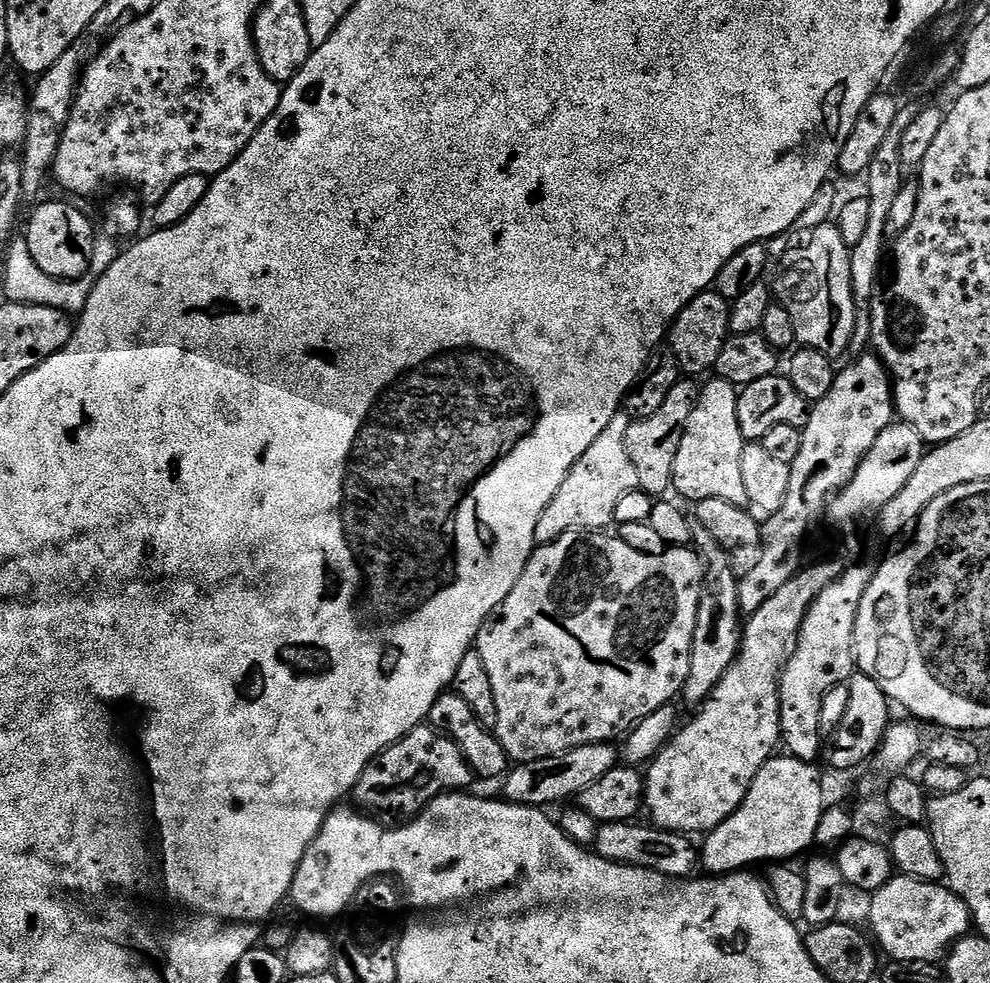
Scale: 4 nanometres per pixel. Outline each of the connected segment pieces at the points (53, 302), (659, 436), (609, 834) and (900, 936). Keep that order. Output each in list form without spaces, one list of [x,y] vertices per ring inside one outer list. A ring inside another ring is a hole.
[[[104,234],[97,235],[96,245],[92,251],[92,265],[88,272],[82,274],[76,280],[59,280],[46,270],[41,270],[38,262],[30,258],[30,246],[27,239],[16,238],[8,246],[6,259],[8,259],[8,296],[7,299],[13,304],[37,304],[38,306],[50,306],[54,310],[62,310],[69,314],[79,314],[83,312],[94,286],[110,270],[110,266],[122,251],[121,245],[116,245],[110,237]]]
[[[681,378],[670,389],[666,402],[655,414],[641,420],[633,419],[626,430],[626,454],[630,454],[630,462],[634,462],[634,471],[638,473],[638,489],[651,498],[660,498],[664,491],[672,488],[674,474],[674,458],[678,458],[678,446],[682,446],[682,434],[686,430],[686,422],[690,422],[690,414],[700,397],[702,384],[696,378]]]
[[[615,820],[609,824],[600,824],[596,829],[595,852],[610,862],[632,864],[636,868],[649,868],[664,876],[688,878],[698,868],[698,848],[692,845],[687,835],[679,832],[668,832],[651,823]]]
[[[896,874],[886,882],[886,886],[871,893],[870,900],[872,909],[868,912],[868,920],[872,923],[871,935],[879,951],[883,955],[885,952],[893,961],[927,964],[939,961],[956,941],[969,935],[973,927],[972,912],[966,902],[940,882],[915,880]]]

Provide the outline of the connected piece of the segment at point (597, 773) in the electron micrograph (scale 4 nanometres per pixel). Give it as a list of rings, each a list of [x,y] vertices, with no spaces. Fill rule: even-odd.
[[[615,743],[583,744],[557,756],[516,764],[503,777],[502,796],[509,804],[529,804],[532,808],[544,808],[549,806],[548,804],[558,803],[559,800],[568,800],[571,796],[572,799],[579,797],[580,792],[586,790],[586,786],[594,786],[598,778],[610,774],[610,770],[617,767],[617,764],[618,748]]]

